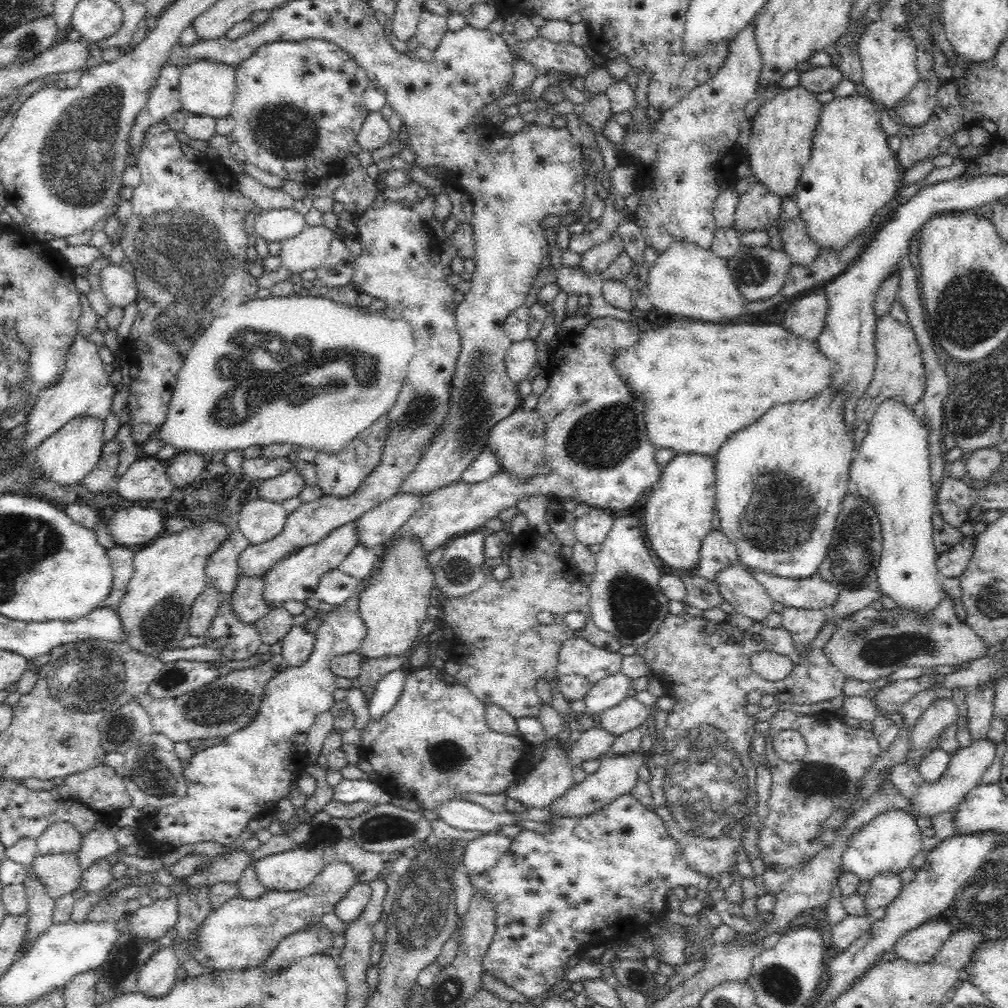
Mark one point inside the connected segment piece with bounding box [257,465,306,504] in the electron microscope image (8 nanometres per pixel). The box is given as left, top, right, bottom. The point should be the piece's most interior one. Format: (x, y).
(277, 489)

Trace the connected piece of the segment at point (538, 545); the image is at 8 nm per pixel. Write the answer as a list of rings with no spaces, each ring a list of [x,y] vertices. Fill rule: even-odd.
[[[552,533],[543,539],[534,536],[534,539],[518,540],[514,542],[509,555],[500,561],[509,569],[508,579],[498,581],[494,578],[492,570],[496,562],[487,559],[483,565],[485,582],[479,590],[464,598],[441,599],[438,604],[441,616],[456,634],[454,640],[458,640],[457,643],[451,641],[451,650],[448,652],[449,660],[460,665],[460,670],[455,674],[457,682],[463,684],[478,700],[486,705],[499,706],[516,719],[524,716],[536,717],[538,714],[538,708],[543,702],[534,688],[536,678],[544,678],[549,683],[553,678],[557,678],[557,664],[560,662],[558,652],[565,641],[580,634],[598,648],[619,652],[624,646],[612,633],[600,630],[592,620],[589,588],[584,587],[580,576],[573,572],[573,566],[561,553],[561,546],[561,541]],[[546,610],[554,614],[556,621],[551,625],[542,625],[538,621],[538,614]],[[574,610],[587,616],[587,627],[580,632],[571,630],[563,621],[564,615]]]

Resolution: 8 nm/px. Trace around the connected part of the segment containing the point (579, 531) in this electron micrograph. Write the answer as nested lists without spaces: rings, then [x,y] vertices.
[[[594,509],[577,518],[574,533],[577,541],[585,546],[602,545],[612,529],[614,516],[609,510]]]

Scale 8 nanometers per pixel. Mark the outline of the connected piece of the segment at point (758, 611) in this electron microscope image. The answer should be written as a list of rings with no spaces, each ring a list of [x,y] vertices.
[[[737,562],[720,571],[713,582],[718,586],[723,601],[731,604],[733,610],[755,621],[766,618],[772,612],[775,601],[752,577],[750,570]]]

